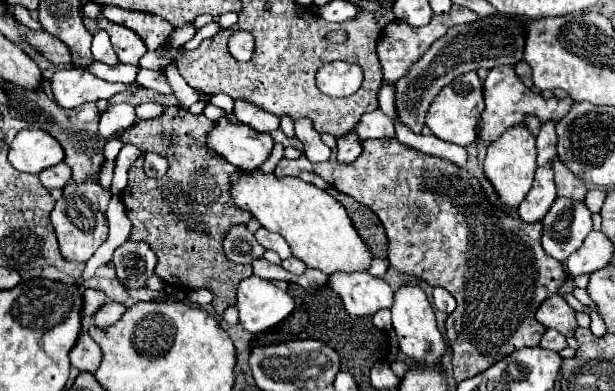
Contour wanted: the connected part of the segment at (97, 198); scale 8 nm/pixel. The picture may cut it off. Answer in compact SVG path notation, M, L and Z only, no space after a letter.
M71 181L65 189L63 189L63 197L57 201L53 213L51 213L51 223L55 227L57 239L59 239L59 247L61 247L61 255L69 261L81 261L87 263L91 259L91 255L97 251L97 247L107 239L107 205L111 195L119 195L121 189L127 183L113 183L111 185L111 193L105 191L97 181L87 181L87 183L75 183Z

